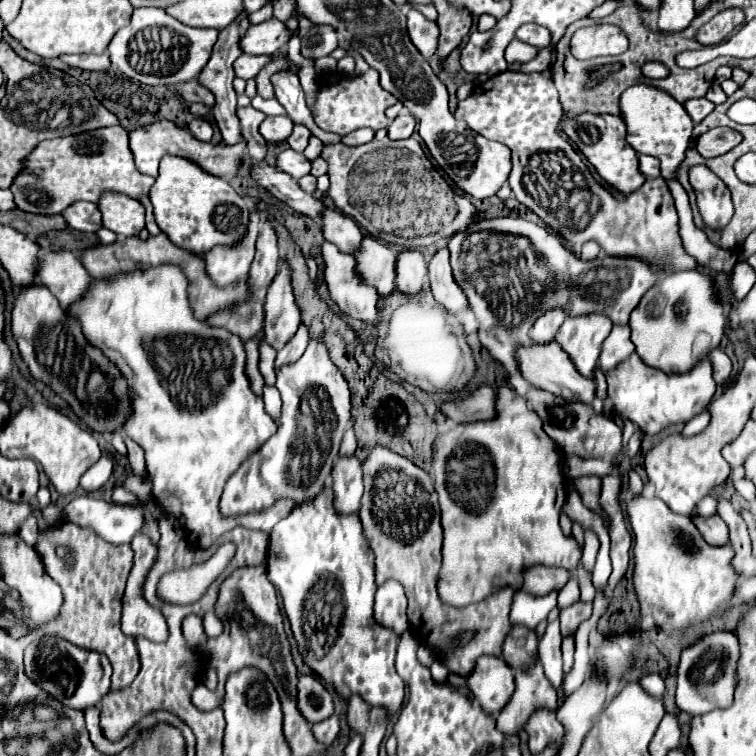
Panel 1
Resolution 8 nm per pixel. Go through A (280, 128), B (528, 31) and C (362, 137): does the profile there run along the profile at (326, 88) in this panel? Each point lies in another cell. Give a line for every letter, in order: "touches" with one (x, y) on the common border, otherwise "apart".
A: apart
B: apart
C: touches (359, 128)

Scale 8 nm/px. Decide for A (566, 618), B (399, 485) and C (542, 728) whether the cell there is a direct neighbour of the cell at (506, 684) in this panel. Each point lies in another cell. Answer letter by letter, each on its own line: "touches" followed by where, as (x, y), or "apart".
A: apart
B: touches (478, 658)
C: apart

